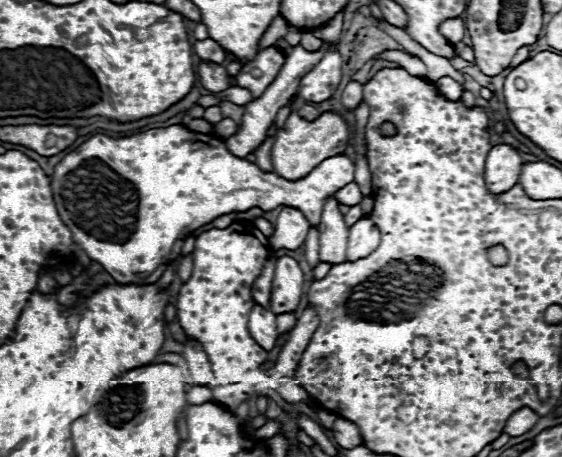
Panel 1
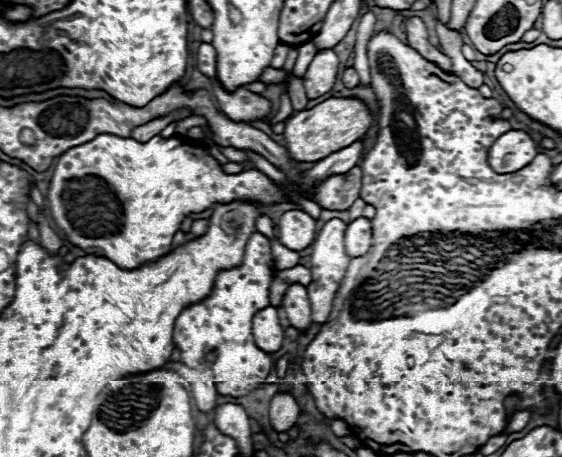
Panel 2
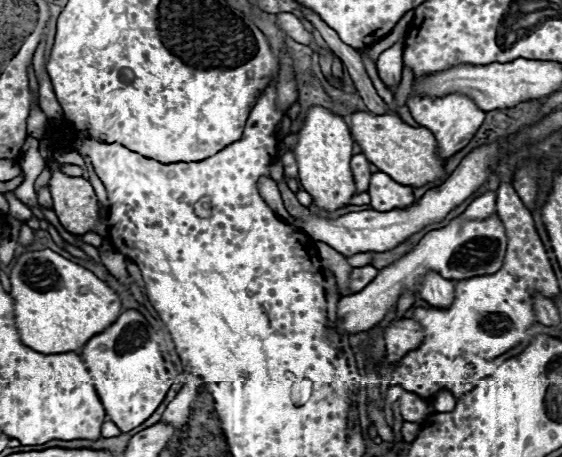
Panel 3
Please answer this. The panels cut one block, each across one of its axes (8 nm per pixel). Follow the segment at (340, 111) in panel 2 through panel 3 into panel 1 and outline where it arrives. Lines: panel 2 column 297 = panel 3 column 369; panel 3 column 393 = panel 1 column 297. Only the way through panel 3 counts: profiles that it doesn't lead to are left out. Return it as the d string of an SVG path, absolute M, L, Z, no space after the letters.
M290 112L284 128L278 132L274 148L272 148L272 164L274 172L288 180L298 180L306 176L314 166L318 166L324 158L342 154L348 146L350 130L344 118L338 112L322 112L316 120L308 122L300 118L296 112Z

